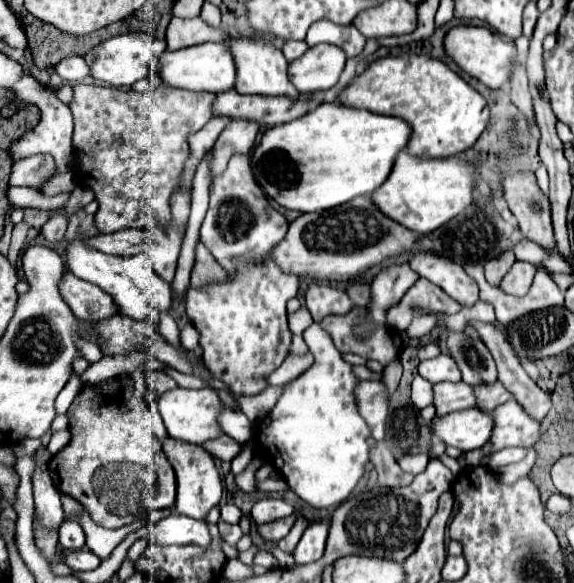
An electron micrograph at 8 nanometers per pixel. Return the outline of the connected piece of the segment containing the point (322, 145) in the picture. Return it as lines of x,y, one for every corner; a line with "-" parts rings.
322,103
296,121
270,127
252,153
252,173
278,205
300,213
324,211
378,189
408,139
410,127
402,119

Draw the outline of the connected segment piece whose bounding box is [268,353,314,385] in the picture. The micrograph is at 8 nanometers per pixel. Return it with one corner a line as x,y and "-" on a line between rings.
308,353
308,355
304,355
304,357
288,355
288,357
284,359
284,363
268,377
270,385
284,385
284,383
296,379
300,373
304,373
304,371
312,365
312,361
314,361
312,353

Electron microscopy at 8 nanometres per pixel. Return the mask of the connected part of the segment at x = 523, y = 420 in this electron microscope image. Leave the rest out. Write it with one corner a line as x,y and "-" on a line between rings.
506,401
504,405
496,407
492,411
492,419
496,421
496,429
492,429
492,441
476,451
466,451
456,457
462,467
478,465
484,455
504,447
532,447
540,437
540,423
524,413
516,401

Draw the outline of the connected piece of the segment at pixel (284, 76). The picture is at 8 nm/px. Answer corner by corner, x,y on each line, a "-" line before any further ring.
230,35
228,49
236,61
236,85
234,89
244,95
288,95
298,97
298,91
288,79
288,61
280,49
272,43
254,41
242,35

